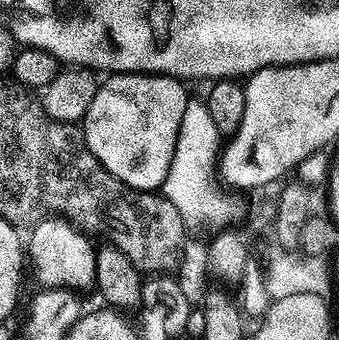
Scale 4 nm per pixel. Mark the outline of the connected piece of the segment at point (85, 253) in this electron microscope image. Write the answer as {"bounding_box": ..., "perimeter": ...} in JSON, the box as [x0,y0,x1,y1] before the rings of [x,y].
{"bounding_box":[27,215,97,289],"perimeter":[[[56,215],[46,216],[45,220],[38,221],[32,226],[30,237],[27,237],[27,265],[33,268],[37,276],[38,286],[46,289],[93,289],[95,285],[95,263],[97,262],[97,249],[88,241],[86,234],[72,221],[66,221]]]}

